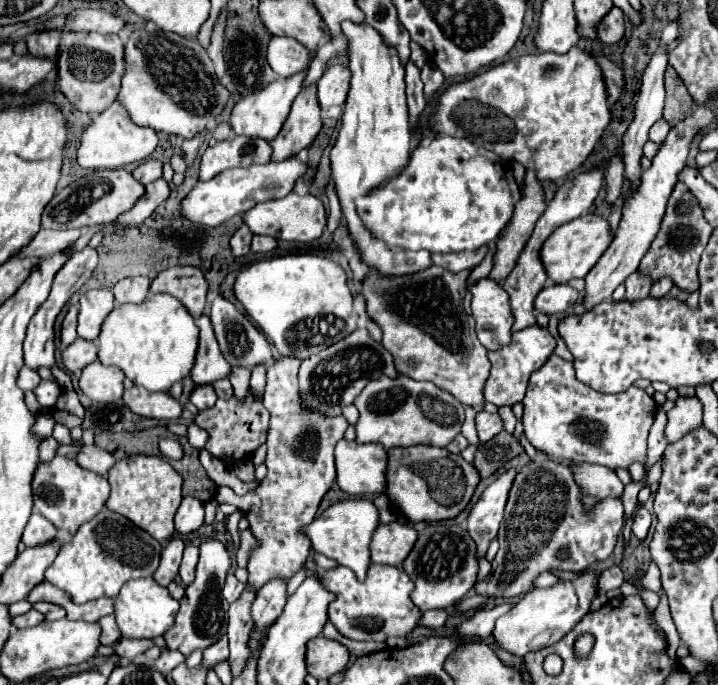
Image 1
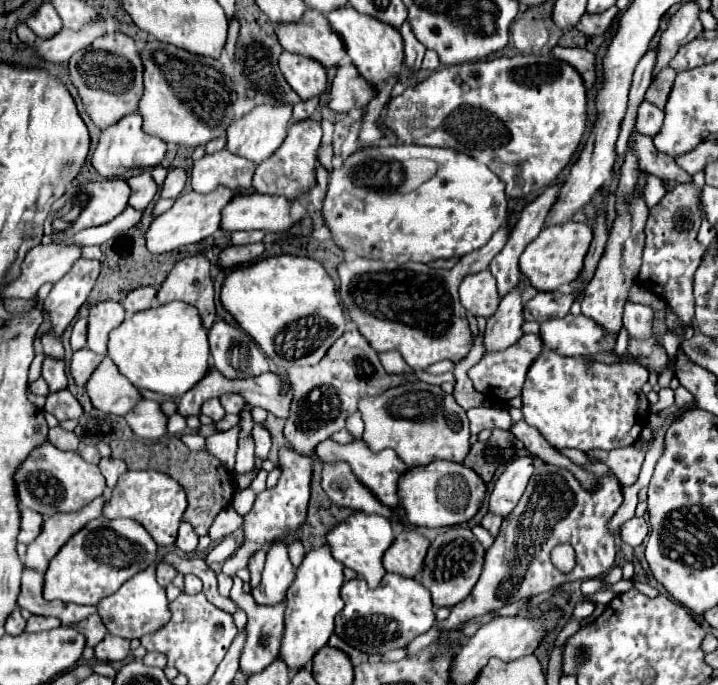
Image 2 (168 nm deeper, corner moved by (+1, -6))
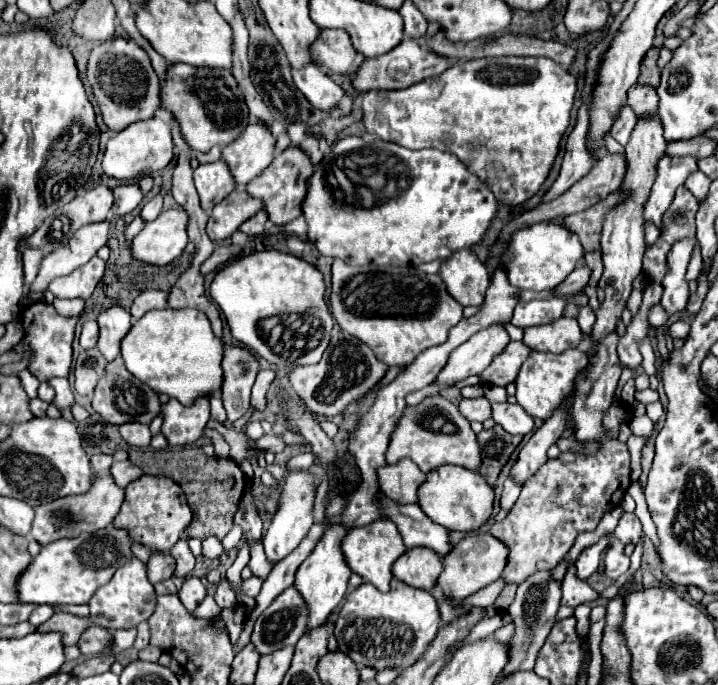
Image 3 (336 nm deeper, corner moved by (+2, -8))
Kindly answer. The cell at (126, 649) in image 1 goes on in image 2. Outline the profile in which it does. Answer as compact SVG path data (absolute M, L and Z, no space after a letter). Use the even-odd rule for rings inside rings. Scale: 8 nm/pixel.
M107 634L97 646L95 646L95 658L101 662L117 662L123 660L125 656L129 656L131 648L129 648L129 640Z

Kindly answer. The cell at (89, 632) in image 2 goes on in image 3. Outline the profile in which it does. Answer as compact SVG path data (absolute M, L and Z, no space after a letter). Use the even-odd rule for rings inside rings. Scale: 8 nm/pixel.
M58 612L54 614L48 622L44 622L42 626L38 626L38 632L62 632L64 634L64 644L72 646L78 644L80 636L84 634L84 628L88 628L88 618L84 616L76 616L76 614L68 614L68 612Z

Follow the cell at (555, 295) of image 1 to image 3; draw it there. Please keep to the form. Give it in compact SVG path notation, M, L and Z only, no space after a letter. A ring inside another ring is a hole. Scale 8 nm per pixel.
M550 298L550 300L530 300L530 302L518 302L512 324L520 328L528 326L540 326L540 324L550 324L552 320L560 318L564 312L566 302L562 298Z

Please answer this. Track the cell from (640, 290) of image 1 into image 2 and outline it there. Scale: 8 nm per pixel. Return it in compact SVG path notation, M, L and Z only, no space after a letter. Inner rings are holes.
M627 304L623 312L623 326L631 340L651 338L653 330L653 308L647 304Z

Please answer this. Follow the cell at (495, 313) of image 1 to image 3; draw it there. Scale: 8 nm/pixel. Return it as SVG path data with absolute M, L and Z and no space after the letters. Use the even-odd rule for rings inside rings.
M472 250L452 254L440 268L440 276L454 300L462 306L480 308L490 282L486 266L476 258Z

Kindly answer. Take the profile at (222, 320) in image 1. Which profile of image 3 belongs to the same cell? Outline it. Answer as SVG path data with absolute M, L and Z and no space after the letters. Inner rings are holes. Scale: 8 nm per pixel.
M240 346L224 348L224 388L220 390L224 408L228 412L228 420L234 422L246 414L250 406L250 388L260 372L258 358Z

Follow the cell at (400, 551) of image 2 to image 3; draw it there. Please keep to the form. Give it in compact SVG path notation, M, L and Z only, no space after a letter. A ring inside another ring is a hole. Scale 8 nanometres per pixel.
M410 548L396 560L392 572L398 580L414 588L432 590L442 572L442 562L440 556L428 548Z

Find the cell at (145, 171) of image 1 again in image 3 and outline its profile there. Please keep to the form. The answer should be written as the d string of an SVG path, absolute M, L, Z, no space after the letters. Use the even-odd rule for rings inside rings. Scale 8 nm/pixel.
M136 182L130 184L122 184L114 188L114 206L112 206L112 214L114 216L126 216L130 214L144 198L140 186Z

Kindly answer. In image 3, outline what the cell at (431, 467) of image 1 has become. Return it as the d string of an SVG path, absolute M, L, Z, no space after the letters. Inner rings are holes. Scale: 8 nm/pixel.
M446 464L446 466L440 466L436 472L426 474L426 482L420 486L420 492L418 492L418 502L424 514L432 522L448 530L470 532L470 530L478 530L490 518L494 490L478 472Z

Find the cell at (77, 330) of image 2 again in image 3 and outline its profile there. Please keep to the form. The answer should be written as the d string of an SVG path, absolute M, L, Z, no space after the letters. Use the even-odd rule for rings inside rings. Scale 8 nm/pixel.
M86 320L82 324L82 332L80 332L80 346L94 348L96 340L98 340L98 324L96 324L96 320Z

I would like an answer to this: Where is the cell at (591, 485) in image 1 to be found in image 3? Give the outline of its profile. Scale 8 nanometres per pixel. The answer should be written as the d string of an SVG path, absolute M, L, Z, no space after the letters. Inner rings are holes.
M492 404L492 418L500 424L508 434L526 436L534 432L534 418L524 412L520 404Z

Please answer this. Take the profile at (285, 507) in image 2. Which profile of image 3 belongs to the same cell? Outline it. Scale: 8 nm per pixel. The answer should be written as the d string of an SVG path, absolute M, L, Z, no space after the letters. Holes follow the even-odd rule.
M222 580L218 584L218 590L216 590L216 602L220 608L230 608L230 606L236 606L236 594L234 594L234 588L228 580Z

